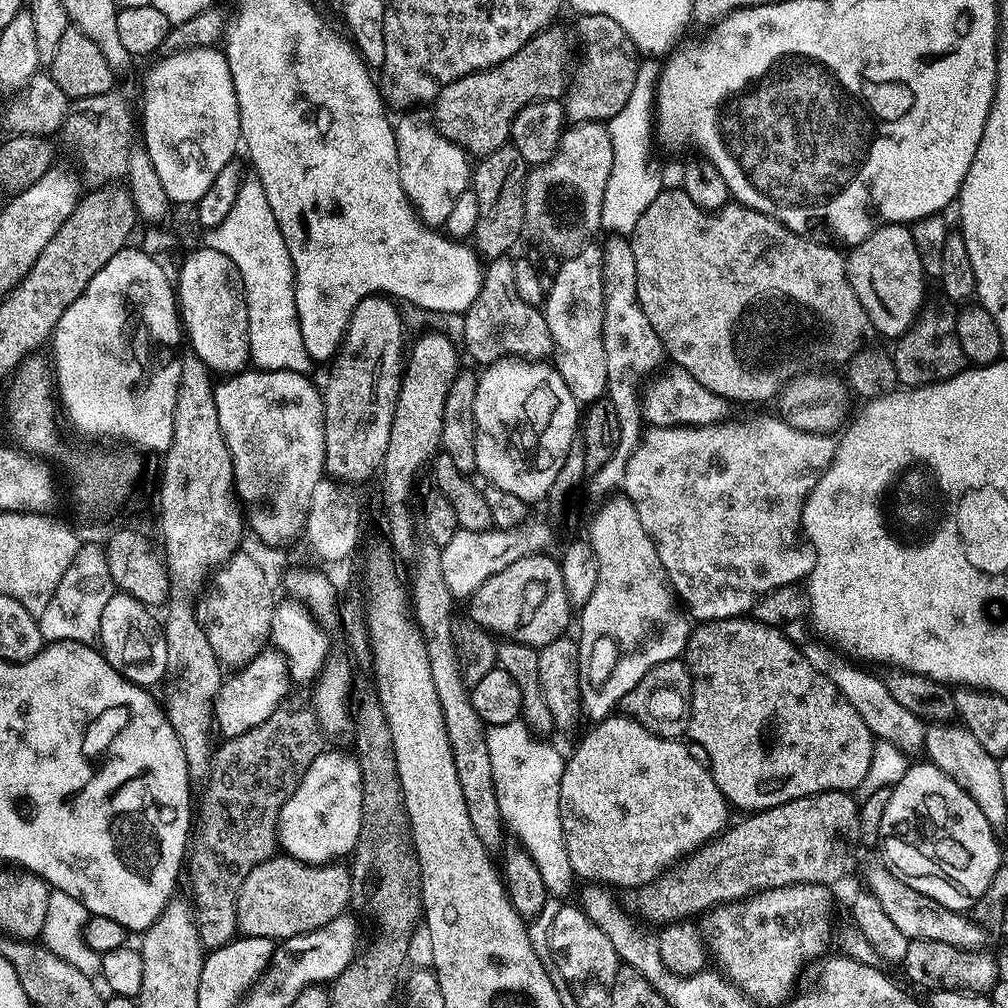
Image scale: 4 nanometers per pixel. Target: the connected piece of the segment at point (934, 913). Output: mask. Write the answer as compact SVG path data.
M883 866L877 868L874 891L878 902L882 902L882 910L886 910L894 926L898 926L898 930L902 930L902 934L906 934L909 940L946 942L946 946L961 948L966 952L978 952L985 947L983 944L986 933L971 915L950 910L934 902L934 898L926 898L926 894L918 894L918 890L894 878L894 874L890 874L887 868Z

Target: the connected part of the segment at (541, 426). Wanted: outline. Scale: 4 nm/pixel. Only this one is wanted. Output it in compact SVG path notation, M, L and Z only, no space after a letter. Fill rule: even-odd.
M544 362L539 365L537 372L524 372L521 376L480 376L476 382L476 393L474 394L474 422L476 423L476 444L477 444L477 466L476 472L484 475L485 481L502 486L502 490L507 490L510 494L515 494L529 504L534 504L536 500L543 501L554 484L554 479L562 470L562 464L566 460L566 453L570 448L570 443L574 441L578 434L580 424L580 405L566 390L566 382L556 373L555 367L551 363Z

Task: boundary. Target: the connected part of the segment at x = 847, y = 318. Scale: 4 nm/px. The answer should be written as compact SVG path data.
M665 187L658 194L658 198L654 198L650 206L646 206L642 218L638 218L638 226L634 226L630 243L634 250L634 270L638 270L638 302L654 334L658 334L667 359L673 360L676 363L673 365L679 371L690 374L694 382L702 382L706 390L726 398L729 402L741 400L744 404L752 404L755 400L768 400L771 396L773 399L779 397L793 380L807 377L817 370L827 369L824 368L827 364L843 369L855 358L857 352L865 347L864 339L867 338L868 332L873 331L866 310L862 310L862 302L858 302L858 294L854 294L854 286L850 286L850 278L846 274L846 256L839 247L819 240L810 240L807 236L798 236L782 222L753 208L747 208L745 204L729 202L714 212L705 212L703 208L690 202L683 188Z

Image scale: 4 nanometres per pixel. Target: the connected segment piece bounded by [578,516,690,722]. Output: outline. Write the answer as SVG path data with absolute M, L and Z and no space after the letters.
M628 516L628 528L624 528L624 536L616 536L616 544L604 544L604 560L598 560L598 586L594 586L590 602L586 602L578 612L580 708L584 716L588 715L592 722L599 722L613 715L624 696L630 694L638 682L642 682L651 668L667 660L683 657L690 623L689 617L677 604L672 584L668 581L668 572L662 566L662 558L658 558L658 550L650 534L642 530L642 521L638 516Z

